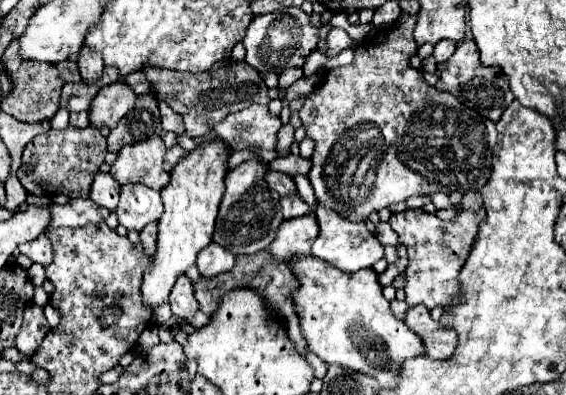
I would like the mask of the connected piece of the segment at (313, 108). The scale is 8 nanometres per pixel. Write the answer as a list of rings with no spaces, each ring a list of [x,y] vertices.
[[[399,16],[399,20],[389,28],[387,34],[387,42],[383,44],[375,44],[375,42],[365,42],[363,46],[357,48],[355,52],[355,60],[349,66],[339,66],[333,68],[325,74],[323,84],[315,88],[315,92],[309,94],[309,98],[305,100],[303,108],[299,110],[299,116],[303,120],[303,126],[307,128],[307,136],[313,138],[315,144],[315,152],[313,152],[313,168],[309,172],[309,180],[311,186],[315,190],[315,196],[321,200],[323,206],[335,208],[341,212],[341,216],[359,222],[365,220],[371,210],[381,210],[385,206],[391,206],[395,202],[405,202],[409,196],[423,196],[423,194],[435,194],[435,192],[471,192],[471,190],[481,190],[491,176],[491,158],[493,158],[493,148],[497,144],[497,130],[495,124],[487,118],[481,118],[475,110],[469,110],[467,106],[463,106],[457,98],[453,98],[451,94],[445,94],[433,86],[429,86],[419,70],[413,70],[409,66],[409,58],[417,52],[417,44],[413,42],[413,26],[415,26],[415,16]]]

